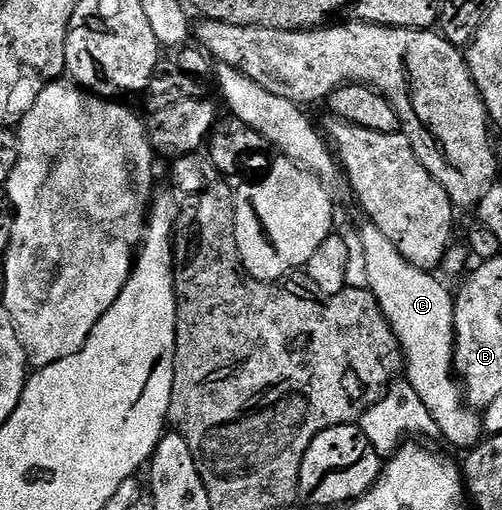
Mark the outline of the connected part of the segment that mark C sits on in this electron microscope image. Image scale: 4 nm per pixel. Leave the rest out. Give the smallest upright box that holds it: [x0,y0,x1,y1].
[359,223,482,449]

